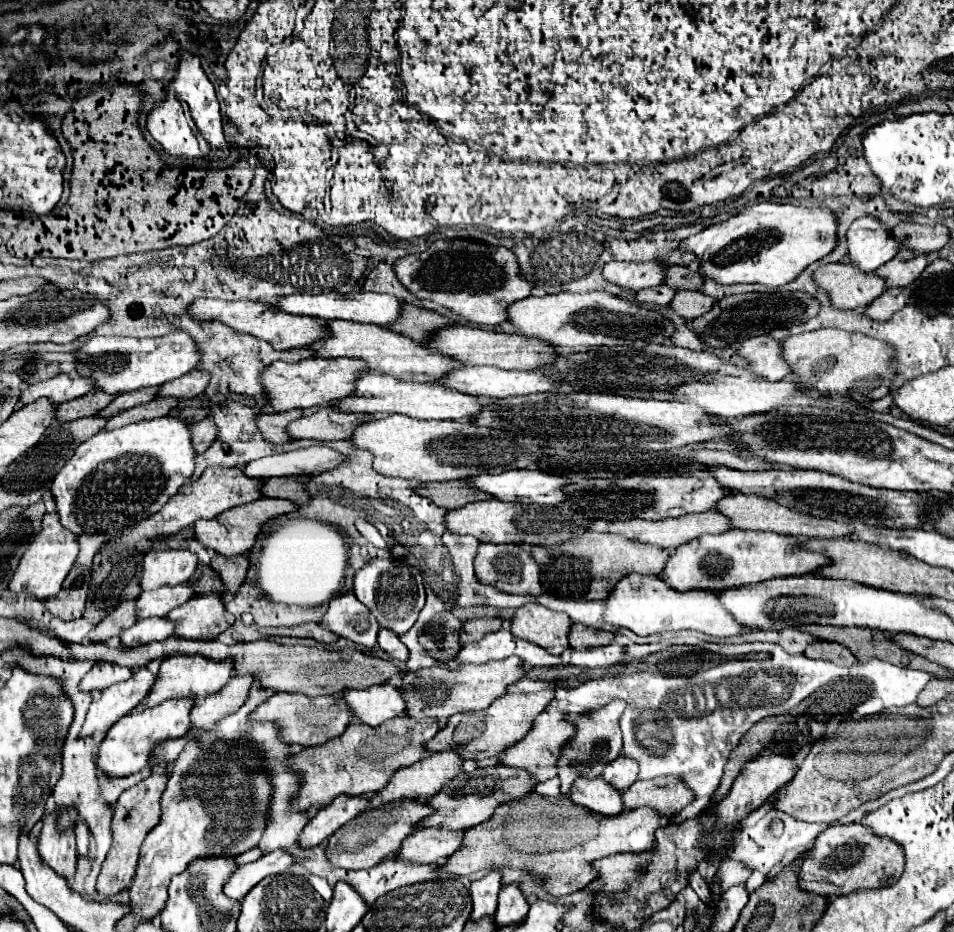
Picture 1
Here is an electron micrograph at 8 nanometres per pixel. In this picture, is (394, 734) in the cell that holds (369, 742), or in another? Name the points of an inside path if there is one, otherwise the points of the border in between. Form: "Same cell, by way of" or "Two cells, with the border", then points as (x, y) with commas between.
Same cell, by way of (382, 743)

